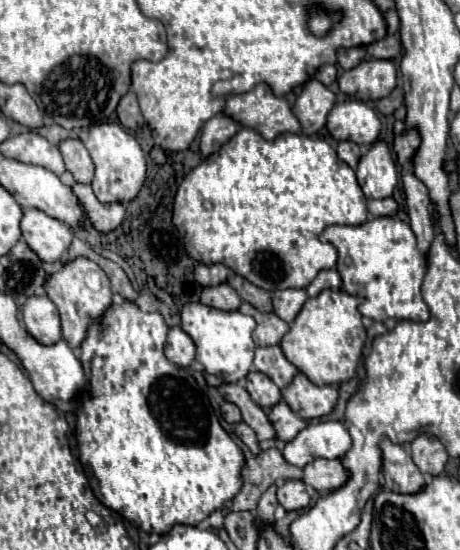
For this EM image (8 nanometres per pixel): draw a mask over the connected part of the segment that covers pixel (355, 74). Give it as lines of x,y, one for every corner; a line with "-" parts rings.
364,60
354,70
346,70
338,78
344,94
368,102
380,100
396,86
396,68
390,60

